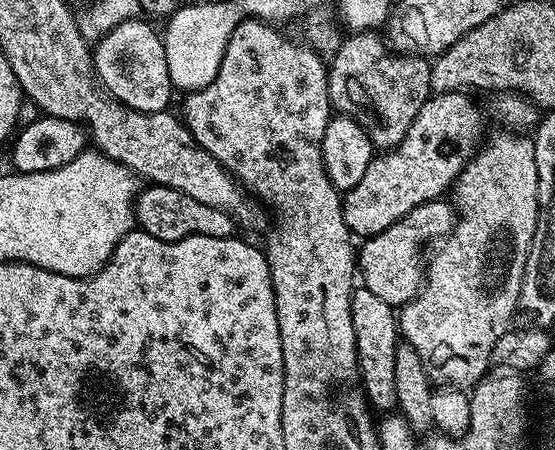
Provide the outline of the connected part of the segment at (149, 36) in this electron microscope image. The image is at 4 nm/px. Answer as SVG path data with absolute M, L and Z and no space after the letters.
M145 18L124 20L100 37L92 49L93 69L101 87L119 102L137 111L164 112L170 107L169 99L175 96L175 89L167 70L162 33L148 22Z

